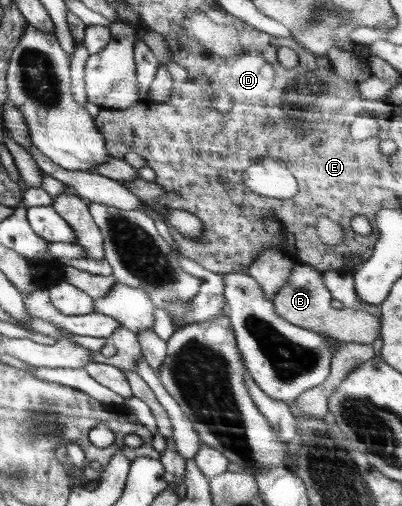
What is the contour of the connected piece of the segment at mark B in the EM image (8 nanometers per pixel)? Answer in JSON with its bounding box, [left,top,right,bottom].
[273,260,381,344]

